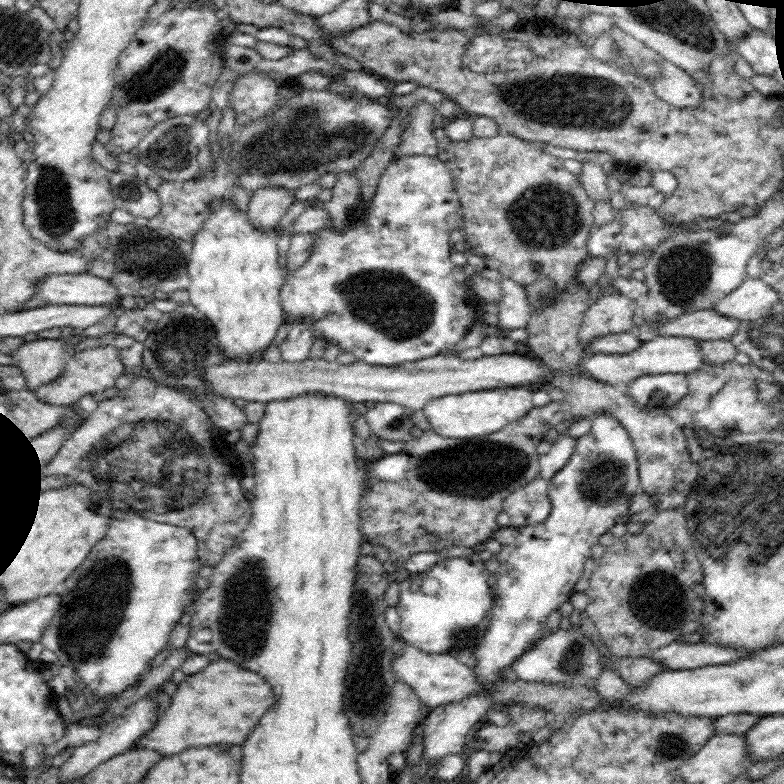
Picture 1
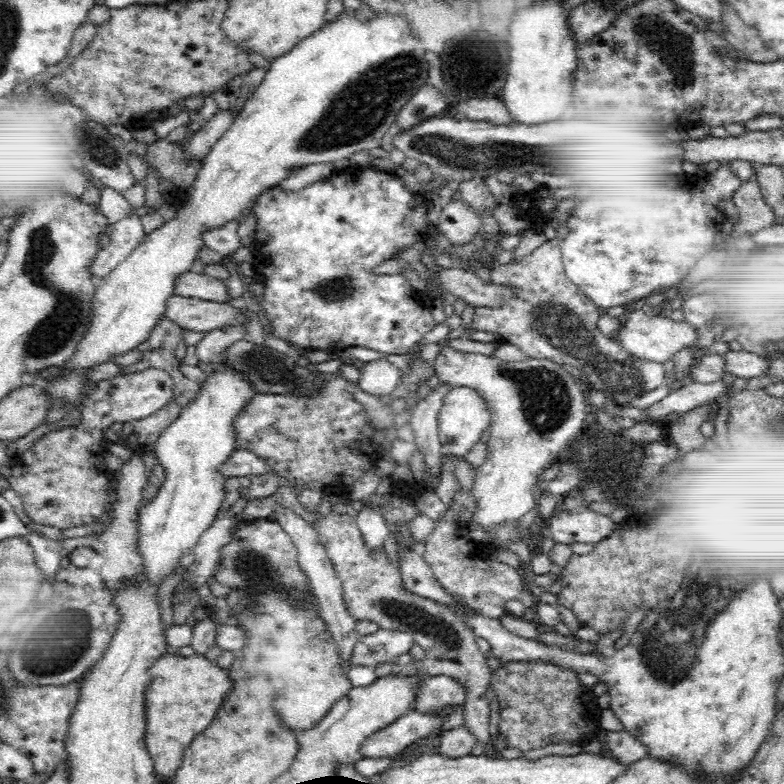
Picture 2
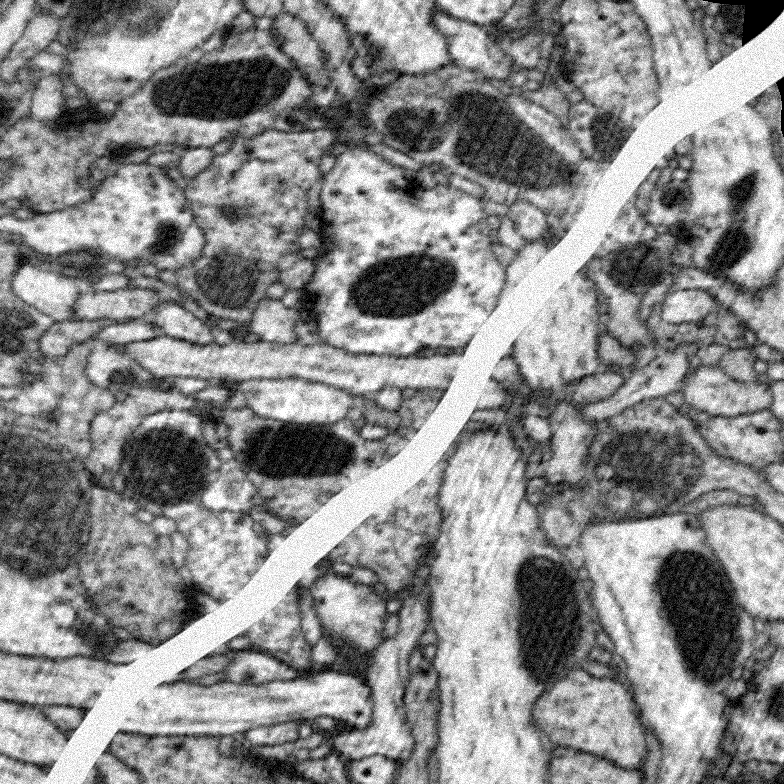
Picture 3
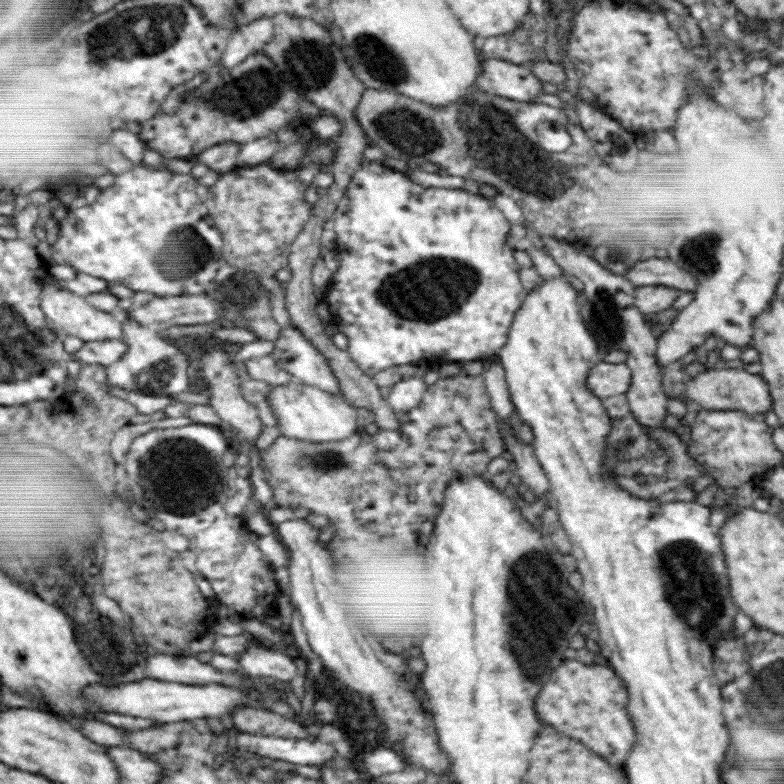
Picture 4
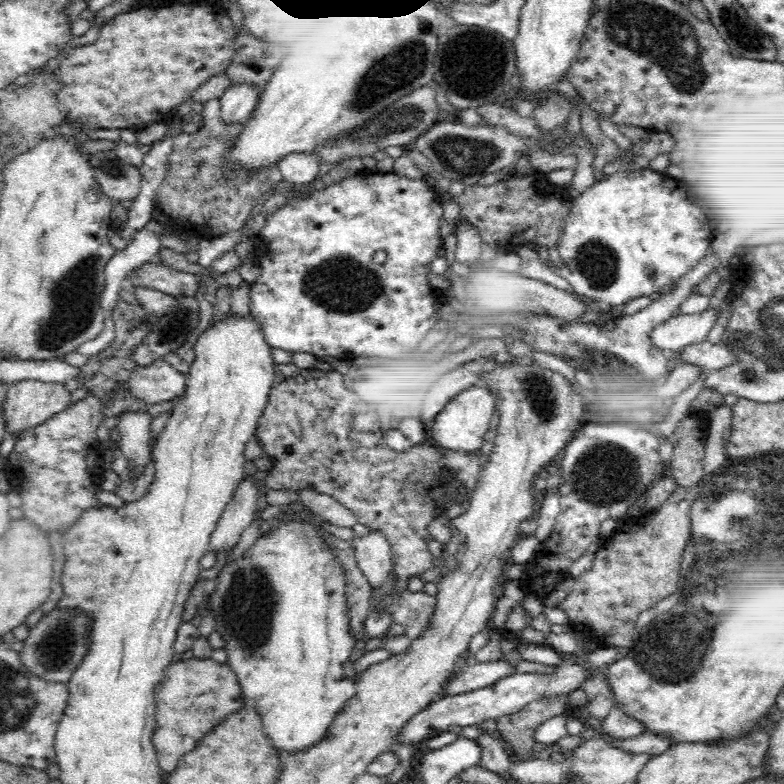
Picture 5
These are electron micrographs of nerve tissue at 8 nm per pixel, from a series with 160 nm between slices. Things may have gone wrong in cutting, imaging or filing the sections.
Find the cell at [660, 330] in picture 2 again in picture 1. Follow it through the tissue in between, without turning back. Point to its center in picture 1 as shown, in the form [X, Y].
[751, 302]

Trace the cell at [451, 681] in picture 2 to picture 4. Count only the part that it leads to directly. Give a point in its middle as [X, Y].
[269, 662]

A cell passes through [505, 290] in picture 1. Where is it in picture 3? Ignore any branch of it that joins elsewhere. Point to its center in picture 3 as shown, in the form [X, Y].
[272, 322]

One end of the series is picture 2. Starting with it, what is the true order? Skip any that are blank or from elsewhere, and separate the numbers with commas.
2, 5, 4, 3, 1

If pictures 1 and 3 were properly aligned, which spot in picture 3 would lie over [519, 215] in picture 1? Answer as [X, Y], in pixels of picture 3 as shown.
[255, 206]

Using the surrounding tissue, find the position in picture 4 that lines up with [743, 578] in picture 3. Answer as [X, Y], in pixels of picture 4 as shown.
[735, 571]

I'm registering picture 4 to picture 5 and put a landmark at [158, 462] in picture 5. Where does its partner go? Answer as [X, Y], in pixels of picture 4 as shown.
[625, 462]

